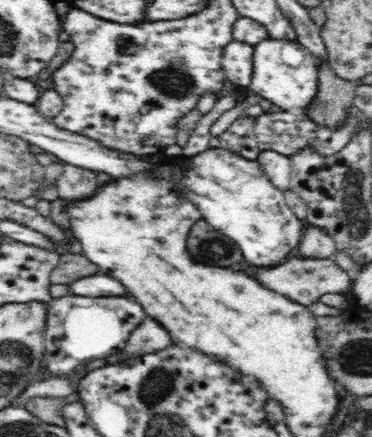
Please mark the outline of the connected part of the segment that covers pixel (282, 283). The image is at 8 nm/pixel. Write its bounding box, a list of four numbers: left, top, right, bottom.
[254,257,350,307]

